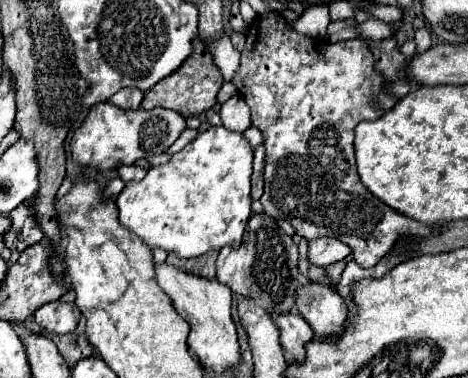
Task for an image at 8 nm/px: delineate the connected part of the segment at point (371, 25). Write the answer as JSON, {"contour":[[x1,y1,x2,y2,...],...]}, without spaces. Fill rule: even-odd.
{"contour":[[369,19,359,25,359,31,369,39,389,39,395,33,395,27,377,19]]}

